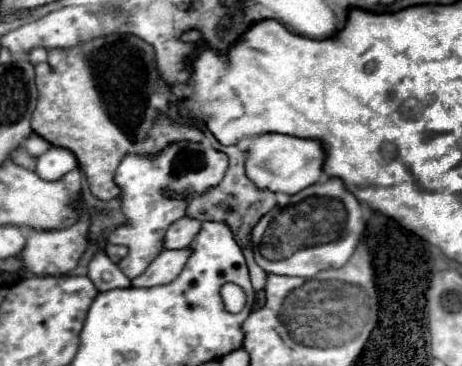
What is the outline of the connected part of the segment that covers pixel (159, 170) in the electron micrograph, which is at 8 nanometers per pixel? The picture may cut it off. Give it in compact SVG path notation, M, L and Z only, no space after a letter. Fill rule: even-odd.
M179 142L167 146L157 156L125 156L123 162L117 168L115 184L121 188L123 196L123 212L127 218L127 224L113 230L107 238L111 244L123 244L129 248L129 254L119 262L121 272L133 280L145 272L145 268L155 260L155 256L163 248L163 234L185 214L187 200L217 186L223 180L223 174L227 170L227 156L199 144ZM163 192L185 192L183 200L175 200L165 196Z

